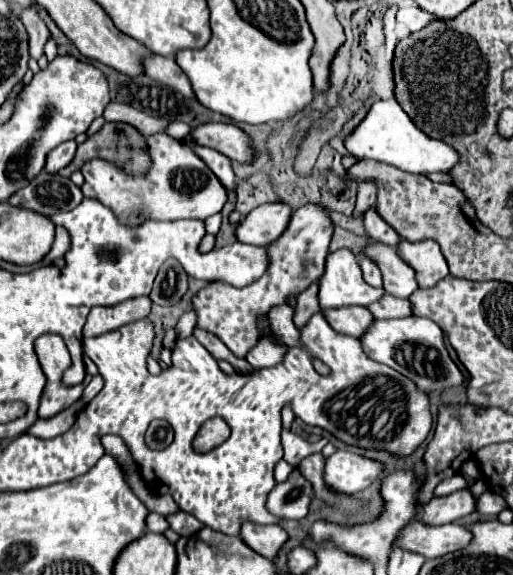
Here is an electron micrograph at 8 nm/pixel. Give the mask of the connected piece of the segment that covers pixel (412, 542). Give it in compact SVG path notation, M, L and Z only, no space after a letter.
M412 521L392 541L392 547L404 547L406 551L414 551L424 555L426 559L434 559L452 551L460 551L470 541L470 531L464 525L448 523L448 525L426 525L422 521Z

